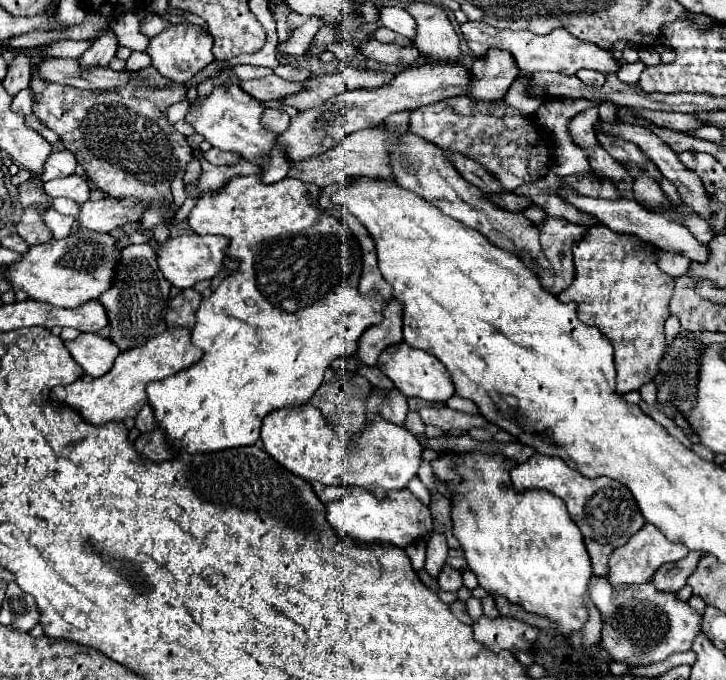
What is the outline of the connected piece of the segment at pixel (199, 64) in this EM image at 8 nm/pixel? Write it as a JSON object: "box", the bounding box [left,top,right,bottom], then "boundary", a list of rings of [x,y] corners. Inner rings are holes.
{"box":[146,25,214,85],"boundary":[[[172,25],[172,27],[164,29],[160,35],[150,39],[146,53],[150,55],[152,65],[156,67],[156,71],[160,75],[164,75],[172,81],[184,83],[184,85],[188,85],[188,81],[214,59],[212,37],[206,35],[206,31],[196,25]]]}

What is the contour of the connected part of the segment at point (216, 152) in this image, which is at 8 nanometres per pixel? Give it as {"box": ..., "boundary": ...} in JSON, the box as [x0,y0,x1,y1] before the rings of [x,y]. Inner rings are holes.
{"box":[204,149,240,165],"boundary":[[[208,149],[204,153],[204,157],[212,163],[212,165],[234,165],[240,161],[240,155],[238,153],[230,153],[230,151],[222,151],[222,149]]]}

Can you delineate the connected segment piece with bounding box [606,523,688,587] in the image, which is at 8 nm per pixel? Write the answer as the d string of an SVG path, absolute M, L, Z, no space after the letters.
M646 523L634 537L630 537L630 541L618 549L614 549L614 553L610 555L608 561L608 573L606 579L610 581L610 585L614 587L624 587L624 585L636 585L636 583L648 583L652 579L652 575L656 573L658 567L662 567L664 563L672 563L672 561L680 561L688 555L688 549L680 543L670 543L654 525Z

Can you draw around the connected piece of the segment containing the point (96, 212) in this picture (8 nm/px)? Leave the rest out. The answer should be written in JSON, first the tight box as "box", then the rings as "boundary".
{"box":[76,197,144,233],"boundary":[[[104,197],[100,201],[86,201],[80,205],[76,223],[84,229],[98,233],[110,233],[112,229],[138,221],[144,211],[144,203],[136,199],[112,199]]]}

